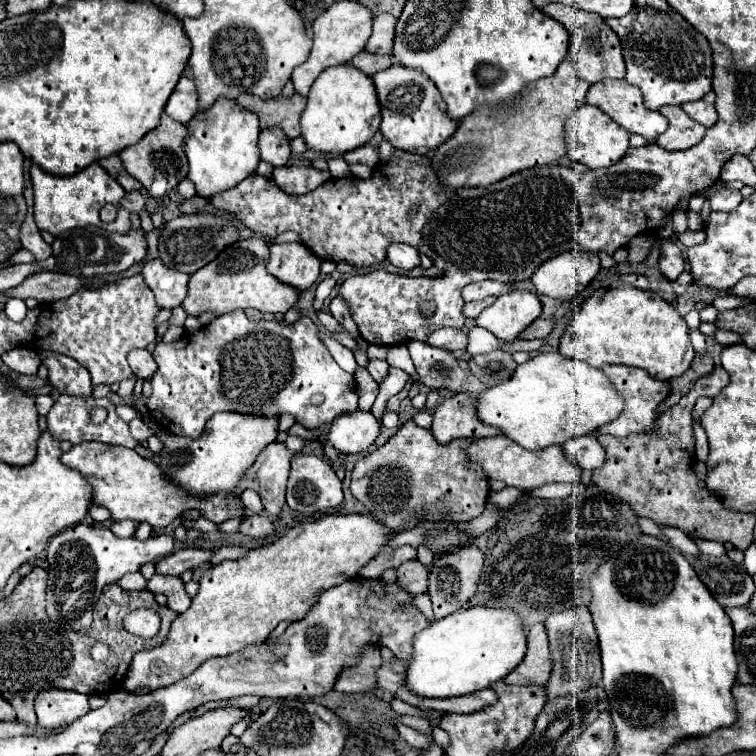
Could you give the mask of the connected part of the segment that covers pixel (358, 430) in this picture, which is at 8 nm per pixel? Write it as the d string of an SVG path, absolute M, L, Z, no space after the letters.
M352 411L332 421L328 441L342 453L366 451L380 433L380 421L370 411Z

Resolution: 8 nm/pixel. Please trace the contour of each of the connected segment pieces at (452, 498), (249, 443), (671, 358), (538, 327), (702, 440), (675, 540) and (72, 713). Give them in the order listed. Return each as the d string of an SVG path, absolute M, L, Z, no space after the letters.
M410 419L382 447L356 463L350 485L352 495L374 519L396 531L416 527L414 515L424 507L430 511L430 517L442 517L444 513L450 513L458 523L476 519L486 507L490 481L482 467L468 459L466 449L470 443L472 439L454 439L446 445L438 445L430 429L422 429Z
M216 413L206 423L204 433L198 439L176 437L172 433L156 433L166 449L160 453L160 469L188 489L192 495L212 495L222 491L234 491L244 471L256 461L260 451L272 443L278 435L278 415L242 415L242 413Z
M622 281L616 287L598 289L586 299L560 339L560 353L596 369L606 363L642 367L660 381L680 377L694 359L688 325L676 307L652 291Z
M536 319L532 325L528 325L518 339L544 339L550 335L550 331L554 329L554 319L546 321L546 319Z
M694 425L694 437L696 437L696 457L698 457L698 461L706 463L708 439L706 439L706 433L702 431L702 425Z
M662 527L662 531L670 537L670 541L672 541L672 545L680 551L680 553L686 553L686 555L692 555L692 557L698 557L700 555L700 549L698 549L698 545L692 541L692 539L688 539L680 529L670 529L670 527Z
M50 687L38 693L34 701L34 709L38 715L38 725L40 727L58 727L72 723L86 711L88 707L88 695L76 693L76 691L66 691L58 687Z

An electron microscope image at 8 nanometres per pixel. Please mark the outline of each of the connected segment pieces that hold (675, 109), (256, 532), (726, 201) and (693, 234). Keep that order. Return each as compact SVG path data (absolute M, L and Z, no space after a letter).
M668 105L662 107L660 113L670 121L670 127L660 137L656 137L656 143L660 147L668 151L684 151L702 141L706 127L696 123L692 117L688 117L682 107Z
M250 515L246 517L240 527L238 527L240 533L248 535L248 537L264 537L272 531L272 521L266 517L266 515Z
M720 189L712 199L712 211L734 211L742 201L740 191L730 191L730 189Z
M684 231L678 235L678 241L684 245L684 247L692 247L692 245L698 245L706 239L706 233L704 231Z

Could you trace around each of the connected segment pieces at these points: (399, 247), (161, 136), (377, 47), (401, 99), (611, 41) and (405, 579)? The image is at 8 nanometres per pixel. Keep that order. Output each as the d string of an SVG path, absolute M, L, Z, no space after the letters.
M392 243L388 247L388 261L398 269L414 269L420 265L420 255L414 247L404 243Z
M164 113L162 123L156 129L152 129L136 145L132 145L132 147L128 147L128 149L124 149L120 153L120 159L122 159L124 167L126 167L126 171L134 179L138 179L144 185L144 189L156 199L166 197L188 175L188 159L186 159L186 155L182 151L184 137L186 137L186 127L172 121Z
M388 13L376 15L374 17L374 33L366 45L370 53L380 53L380 55L392 55L392 45L394 45L394 29L396 29L396 19Z
M396 63L390 69L376 73L372 79L382 107L380 131L384 139L390 141L394 147L416 155L426 155L454 135L458 121L448 115L442 95L426 73Z
M548 3L542 7L542 11L550 17L554 17L556 21L560 21L570 37L572 37L572 49L570 49L570 59L578 71L578 75L594 85L606 77L610 79L622 79L626 69L624 69L624 59L622 59L622 47L620 47L620 39L618 35L604 23L604 19L596 13L588 13L582 11L578 7L570 7L570 5L562 5L562 3Z
M406 561L396 569L398 581L414 595L428 591L428 569L420 561Z

